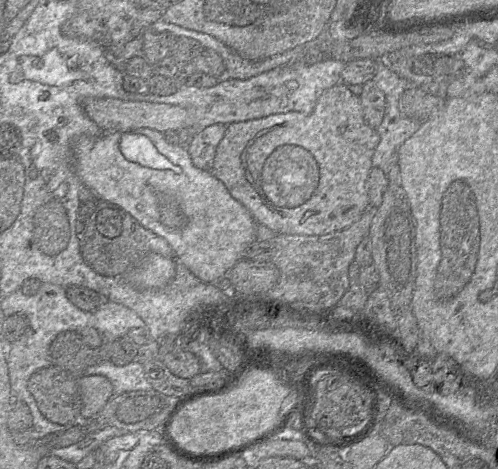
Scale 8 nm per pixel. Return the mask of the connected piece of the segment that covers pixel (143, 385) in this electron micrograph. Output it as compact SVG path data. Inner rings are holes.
M105 360L88 367L83 375L106 377L112 385L113 395L154 389L145 376L143 365L138 361L132 361L124 366L116 366L109 360Z

